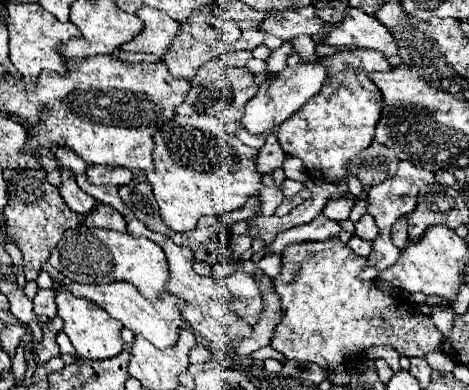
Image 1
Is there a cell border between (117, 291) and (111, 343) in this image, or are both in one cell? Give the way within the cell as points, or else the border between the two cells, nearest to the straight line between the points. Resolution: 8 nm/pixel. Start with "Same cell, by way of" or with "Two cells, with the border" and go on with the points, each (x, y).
Two cells, with the border (63, 289), (72, 292), (75, 297), (92, 300), (95, 305), (105, 308), (112, 318), (120, 320), (125, 327)

